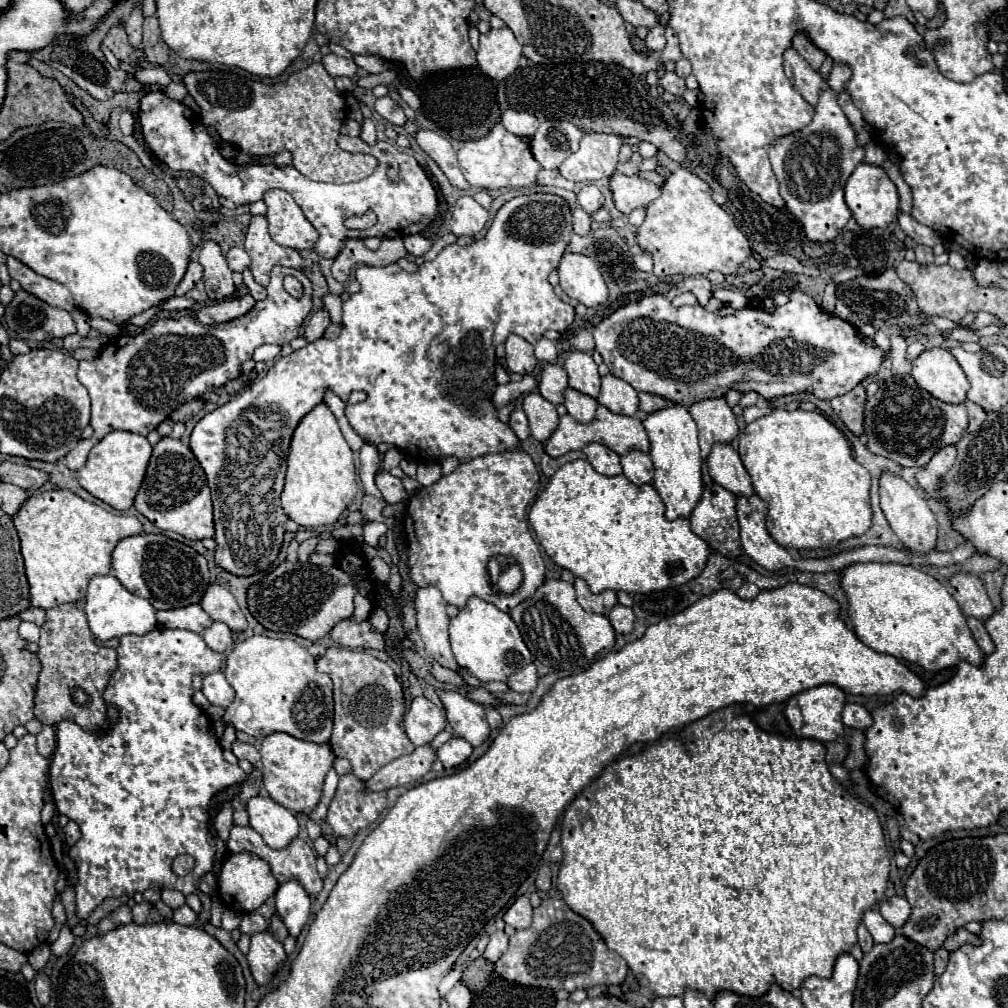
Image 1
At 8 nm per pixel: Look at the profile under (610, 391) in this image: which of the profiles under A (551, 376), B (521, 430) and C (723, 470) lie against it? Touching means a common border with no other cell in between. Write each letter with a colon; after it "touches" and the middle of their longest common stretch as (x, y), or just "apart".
A: apart
B: apart
C: apart

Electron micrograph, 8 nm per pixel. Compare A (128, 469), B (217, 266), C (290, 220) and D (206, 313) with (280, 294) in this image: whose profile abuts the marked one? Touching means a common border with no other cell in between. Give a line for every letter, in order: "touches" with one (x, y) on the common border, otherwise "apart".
A: touches (103, 437)
B: apart
C: apart
D: touches (223, 322)

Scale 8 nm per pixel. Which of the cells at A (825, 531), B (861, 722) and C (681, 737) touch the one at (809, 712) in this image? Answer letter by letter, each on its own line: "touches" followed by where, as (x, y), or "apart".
A: apart
B: touches (841, 717)
C: touches (810, 738)

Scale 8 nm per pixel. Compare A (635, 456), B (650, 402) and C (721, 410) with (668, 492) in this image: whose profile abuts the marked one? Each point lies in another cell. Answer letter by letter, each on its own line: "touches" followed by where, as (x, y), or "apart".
A: touches (653, 466)
B: touches (656, 410)
C: touches (698, 432)

